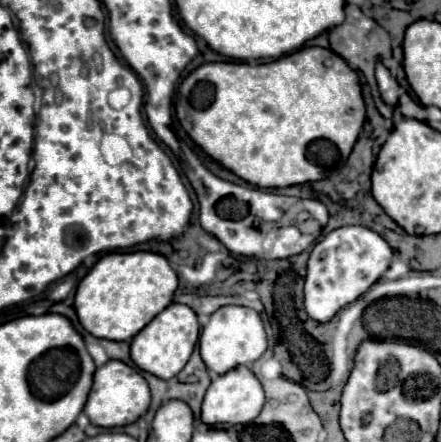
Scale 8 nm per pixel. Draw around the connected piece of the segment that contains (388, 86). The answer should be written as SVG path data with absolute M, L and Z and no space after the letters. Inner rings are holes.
M383 65L377 67L377 83L379 83L379 91L381 91L381 95L383 95L383 101L385 101L389 107L395 107L399 85L397 85L397 81L391 77L389 69L383 67Z

